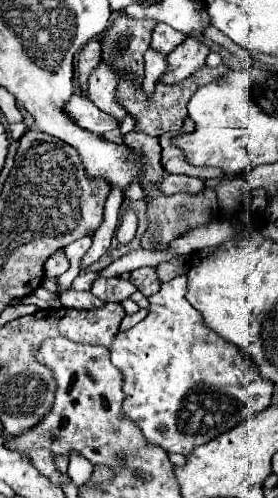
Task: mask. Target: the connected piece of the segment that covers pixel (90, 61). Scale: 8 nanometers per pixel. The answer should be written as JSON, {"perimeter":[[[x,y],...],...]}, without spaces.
{"perimeter":[[[92,40],[90,44],[86,44],[78,56],[78,80],[82,84],[82,94],[86,92],[86,80],[90,76],[90,72],[94,70],[94,66],[100,62],[100,42]]]}

